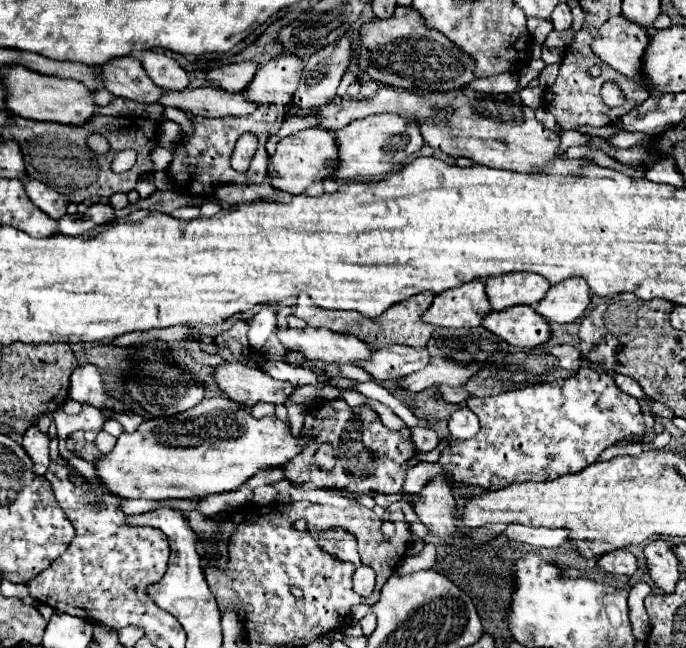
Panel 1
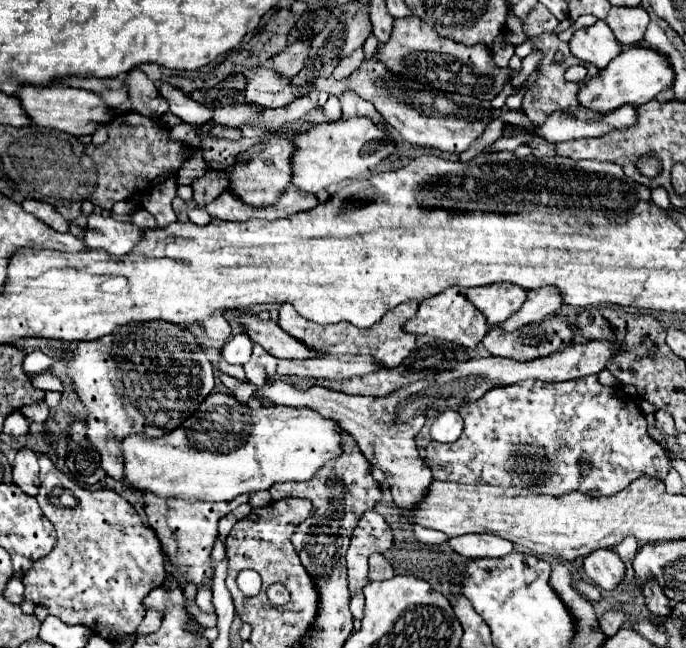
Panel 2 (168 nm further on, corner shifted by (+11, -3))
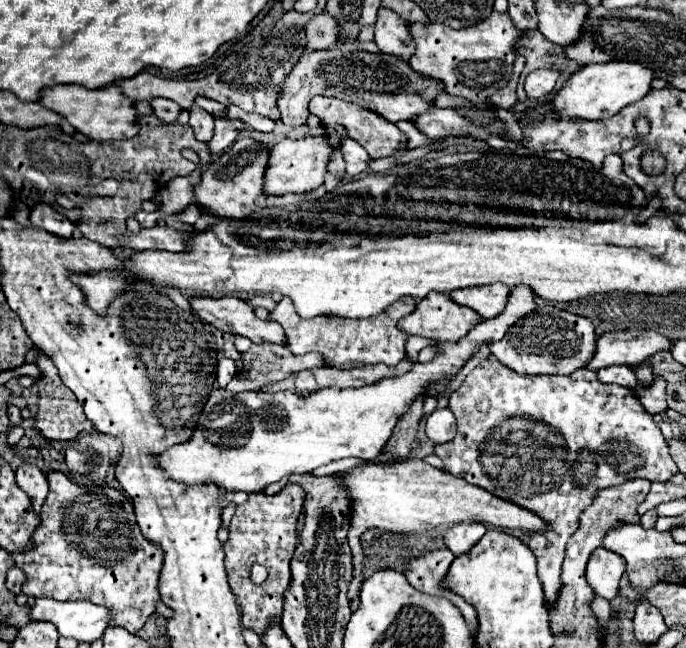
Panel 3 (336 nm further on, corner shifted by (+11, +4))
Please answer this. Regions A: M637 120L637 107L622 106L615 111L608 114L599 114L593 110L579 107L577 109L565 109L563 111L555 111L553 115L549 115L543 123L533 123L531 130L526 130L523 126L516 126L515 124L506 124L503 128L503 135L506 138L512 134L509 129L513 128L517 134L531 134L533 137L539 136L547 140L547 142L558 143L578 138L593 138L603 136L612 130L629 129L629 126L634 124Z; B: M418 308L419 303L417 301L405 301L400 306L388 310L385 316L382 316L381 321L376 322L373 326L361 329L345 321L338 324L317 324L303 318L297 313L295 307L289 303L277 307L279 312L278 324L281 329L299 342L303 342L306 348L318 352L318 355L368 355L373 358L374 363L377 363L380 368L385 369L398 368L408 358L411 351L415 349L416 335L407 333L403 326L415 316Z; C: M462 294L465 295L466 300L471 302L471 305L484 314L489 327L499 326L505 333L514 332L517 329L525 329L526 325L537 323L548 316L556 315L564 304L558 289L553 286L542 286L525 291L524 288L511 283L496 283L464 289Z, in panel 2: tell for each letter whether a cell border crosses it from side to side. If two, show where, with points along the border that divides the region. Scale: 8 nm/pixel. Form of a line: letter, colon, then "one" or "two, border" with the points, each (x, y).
A: one
B: one
C: two, border (527, 291), (522, 303), (499, 326)

